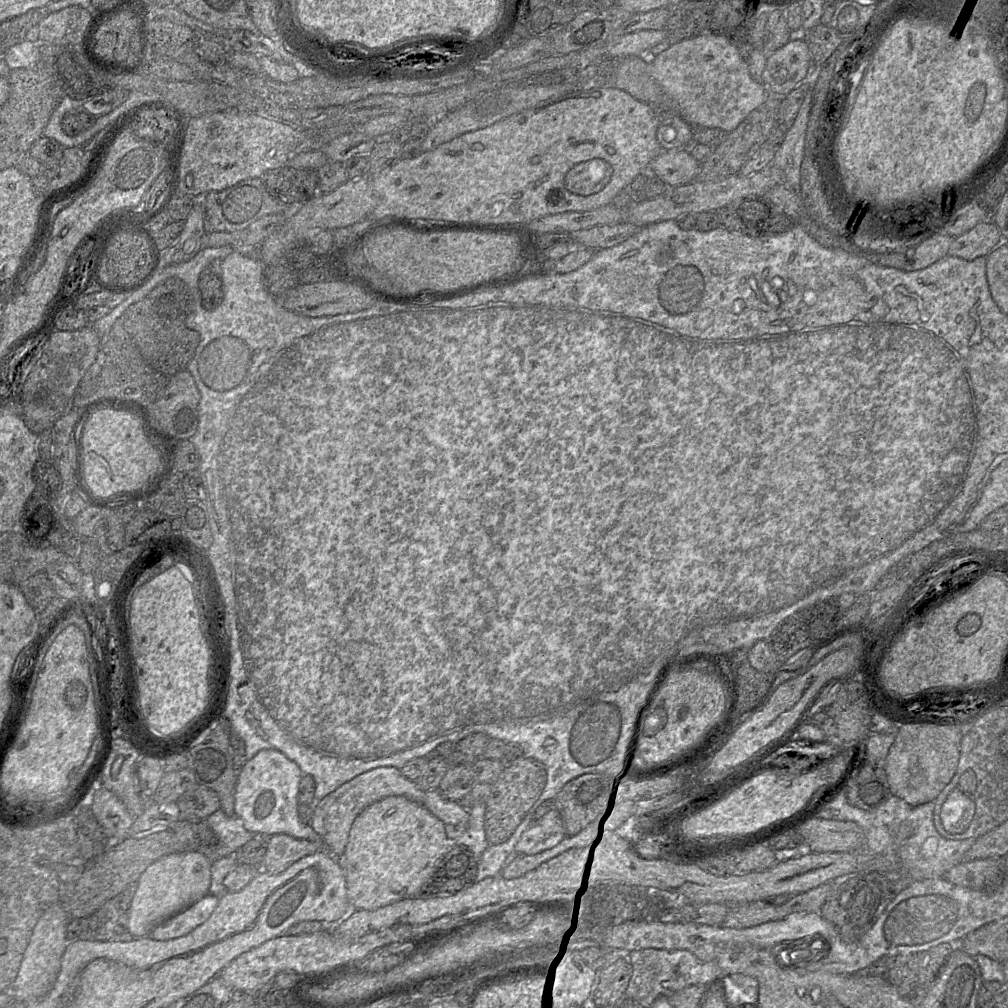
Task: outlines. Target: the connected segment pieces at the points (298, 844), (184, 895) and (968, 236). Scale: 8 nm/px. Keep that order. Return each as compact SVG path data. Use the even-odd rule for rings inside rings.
M287 834L269 837L267 851L262 861L262 870L280 874L299 859L326 850L320 843L297 839Z
M186 851L162 856L136 881L137 889L127 911L128 931L135 938L148 936L155 927L207 895L210 883L211 860L203 852Z
M982 222L955 237L948 255L973 260L980 256L987 256L1003 242L1000 229L994 222Z

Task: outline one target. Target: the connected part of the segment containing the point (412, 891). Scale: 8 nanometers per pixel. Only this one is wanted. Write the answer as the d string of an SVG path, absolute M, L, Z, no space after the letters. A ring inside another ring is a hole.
M389 796L365 808L353 821L344 853L337 859L343 870L350 906L376 910L420 895L420 889L447 845L443 823L421 804L404 796Z

